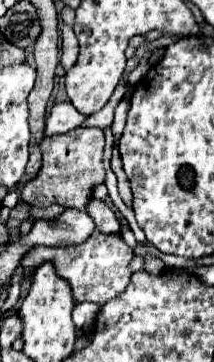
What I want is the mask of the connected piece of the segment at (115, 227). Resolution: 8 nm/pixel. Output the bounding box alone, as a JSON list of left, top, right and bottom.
[87,200,121,234]

